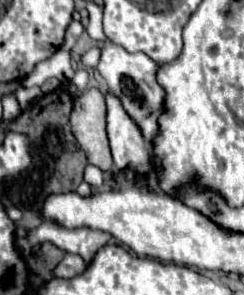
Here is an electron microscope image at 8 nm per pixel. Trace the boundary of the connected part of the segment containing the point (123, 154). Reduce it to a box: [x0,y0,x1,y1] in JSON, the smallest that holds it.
[105,92,149,176]

